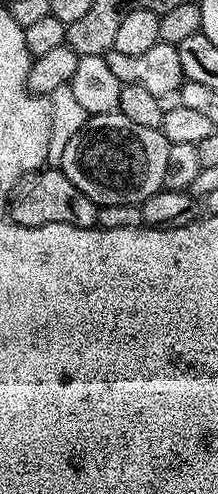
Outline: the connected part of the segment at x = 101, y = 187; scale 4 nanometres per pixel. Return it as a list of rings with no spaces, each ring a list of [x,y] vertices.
[[[119,113],[93,115],[81,131],[70,137],[58,167],[100,207],[141,204],[164,187],[168,145],[163,131],[138,125],[130,117]]]

